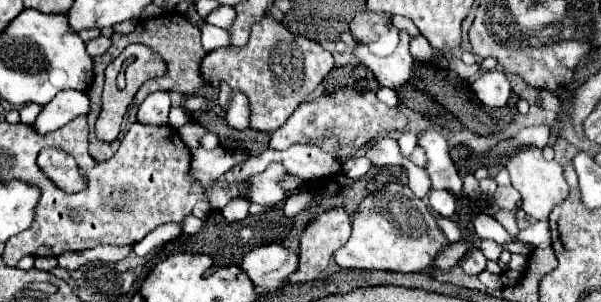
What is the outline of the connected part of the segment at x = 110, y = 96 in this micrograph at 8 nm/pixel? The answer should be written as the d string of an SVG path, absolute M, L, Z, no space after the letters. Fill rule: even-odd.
M134 44L124 48L122 54L114 62L110 62L104 72L106 82L104 82L104 92L102 92L102 110L98 114L96 128L94 128L98 138L102 138L102 142L114 142L120 134L120 126L128 108L126 104L130 102L130 94L124 94L124 89L118 89L116 78L122 70L124 60L130 56L134 56Z

